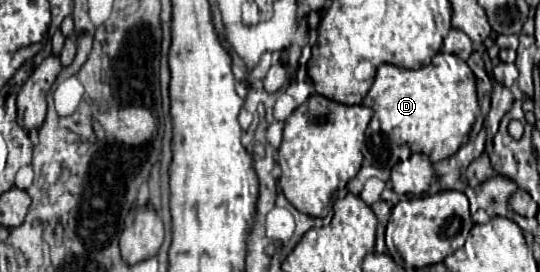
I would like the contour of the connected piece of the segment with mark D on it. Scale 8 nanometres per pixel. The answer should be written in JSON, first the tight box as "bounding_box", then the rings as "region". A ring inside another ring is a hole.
{"bounding_box":[362,51,480,167],"region":[[[441,51],[422,69],[380,65],[374,85],[362,103],[374,111],[365,137],[366,149],[372,155],[370,163],[376,167],[392,167],[396,163],[396,145],[406,144],[414,153],[428,155],[432,163],[454,155],[480,113],[474,73],[462,59],[458,67],[450,67],[448,53]]]}

